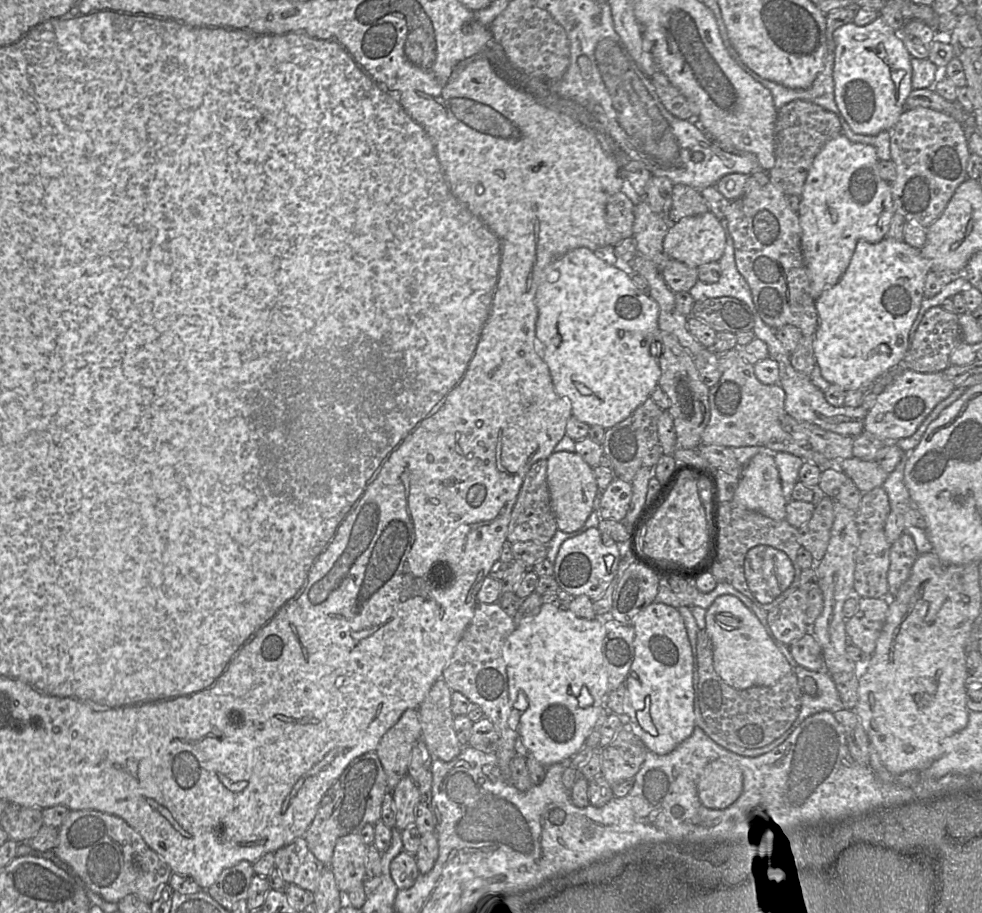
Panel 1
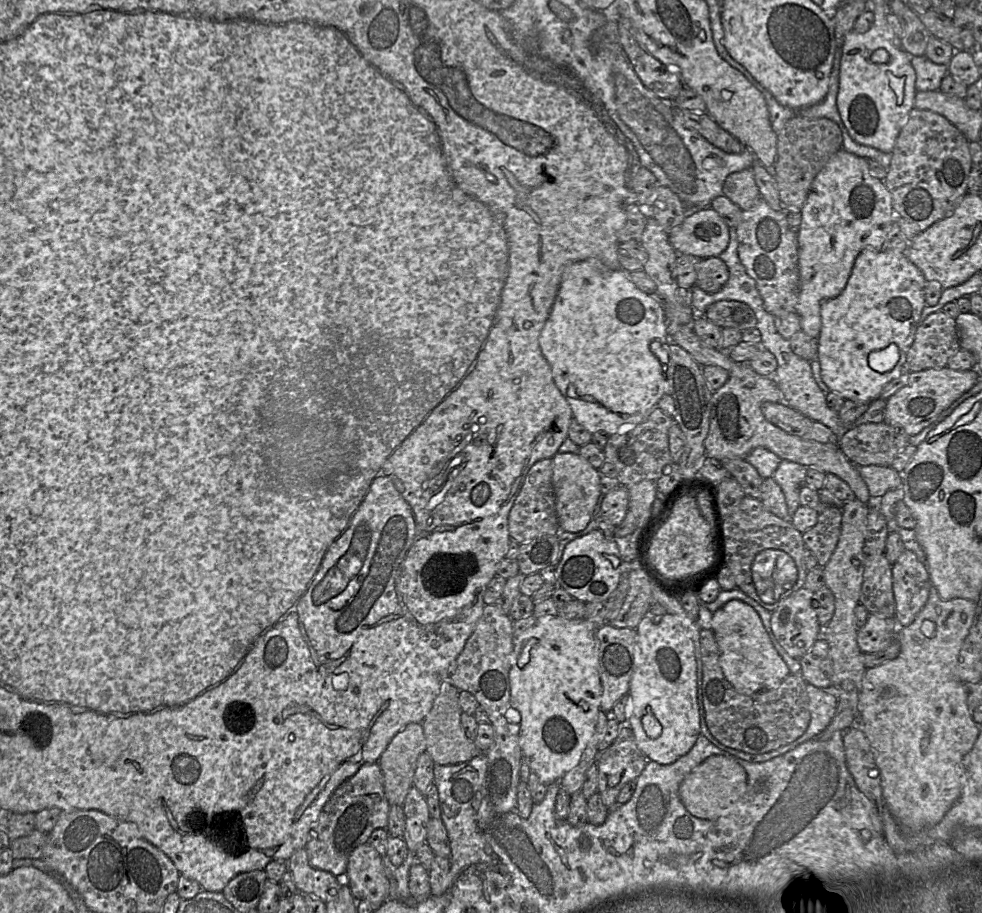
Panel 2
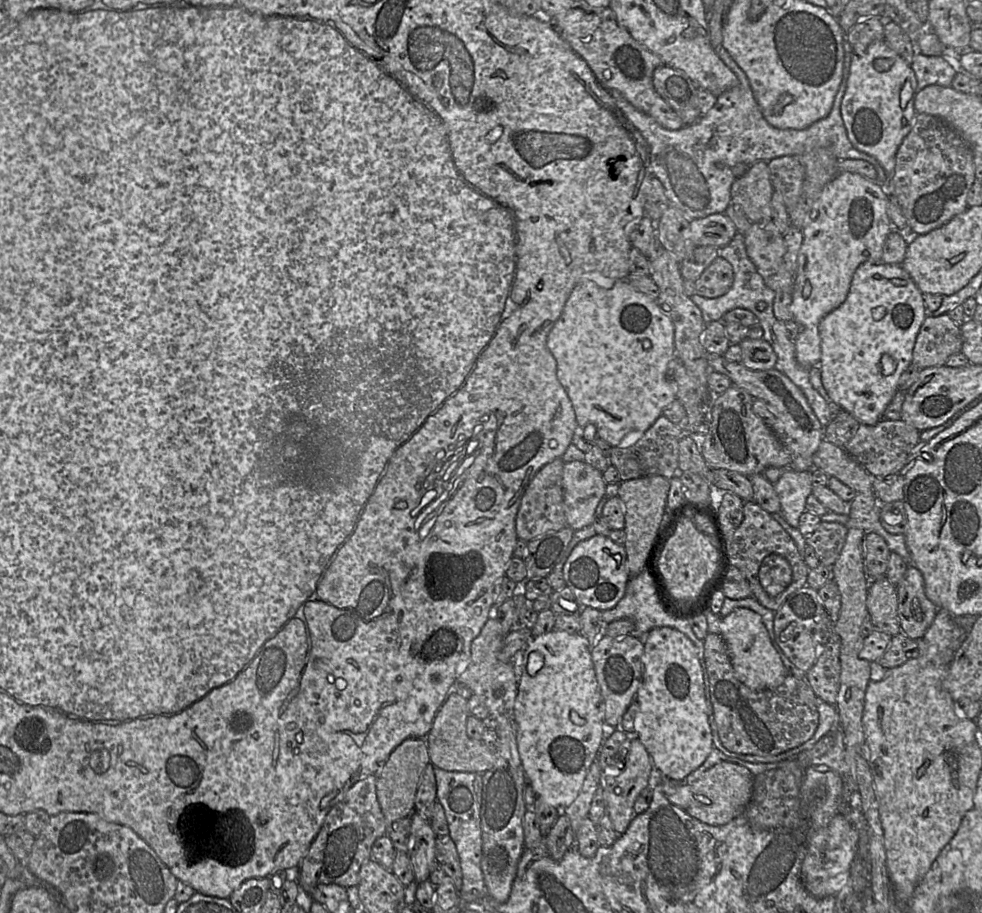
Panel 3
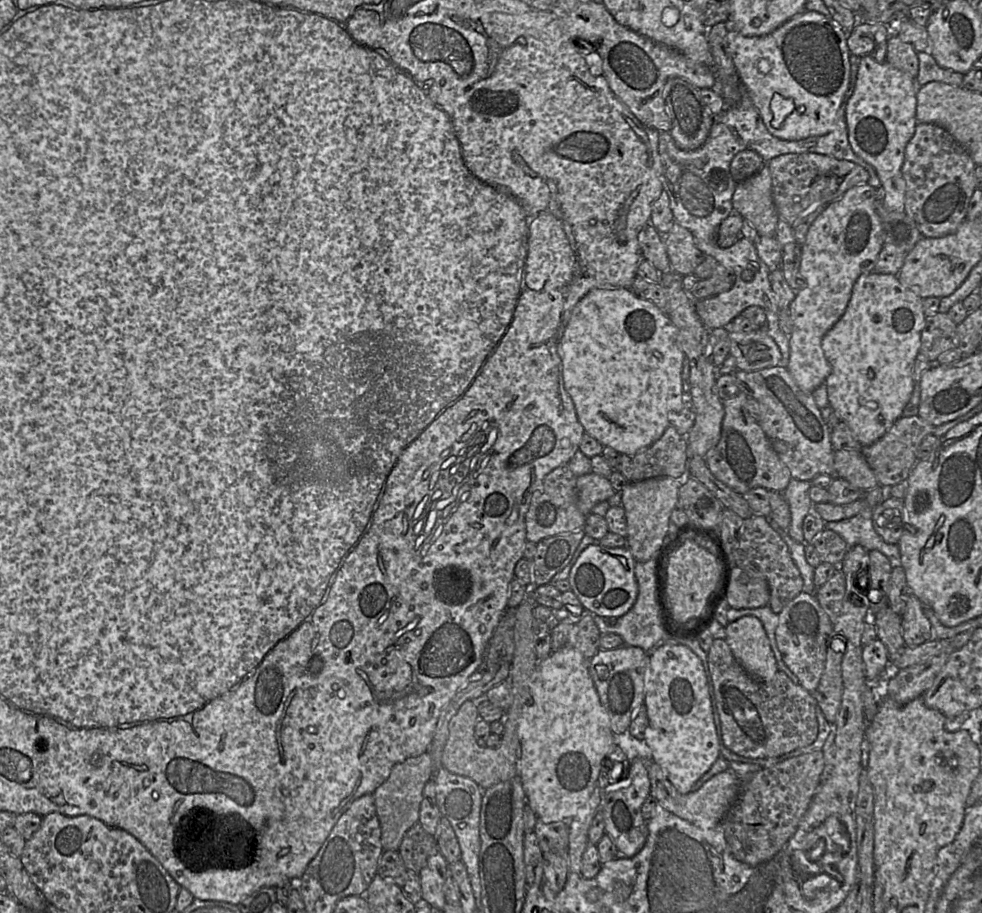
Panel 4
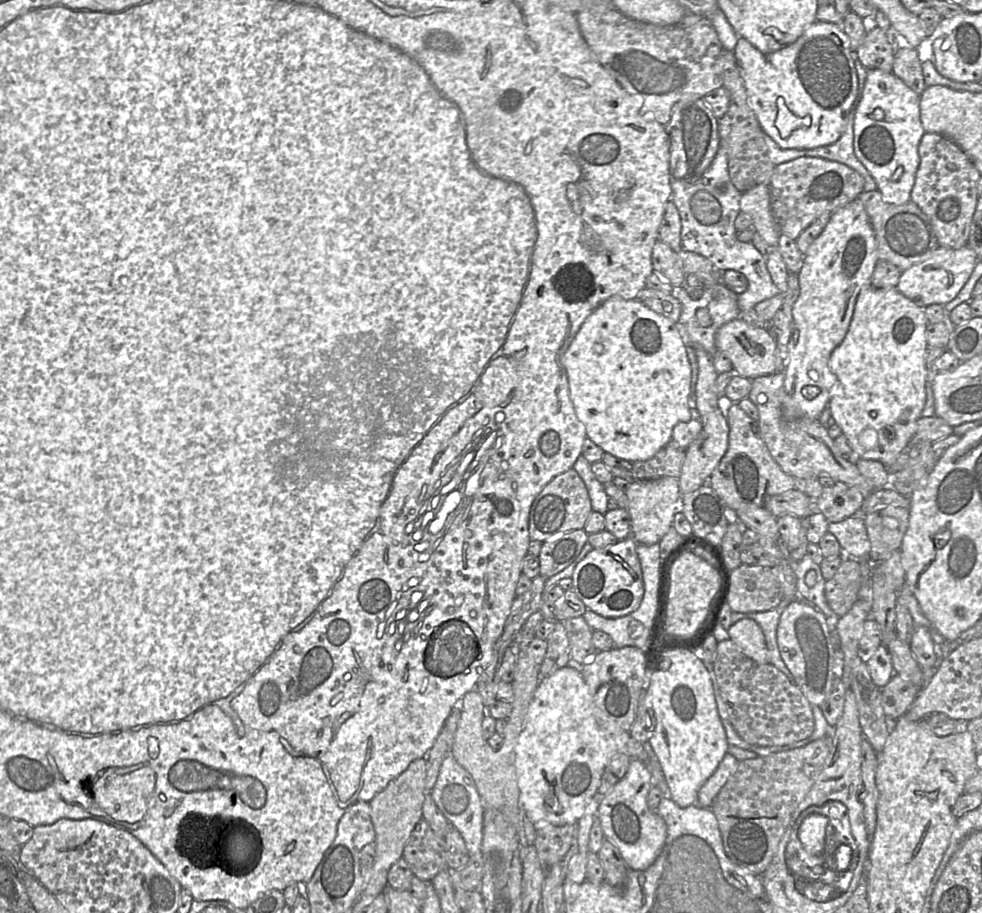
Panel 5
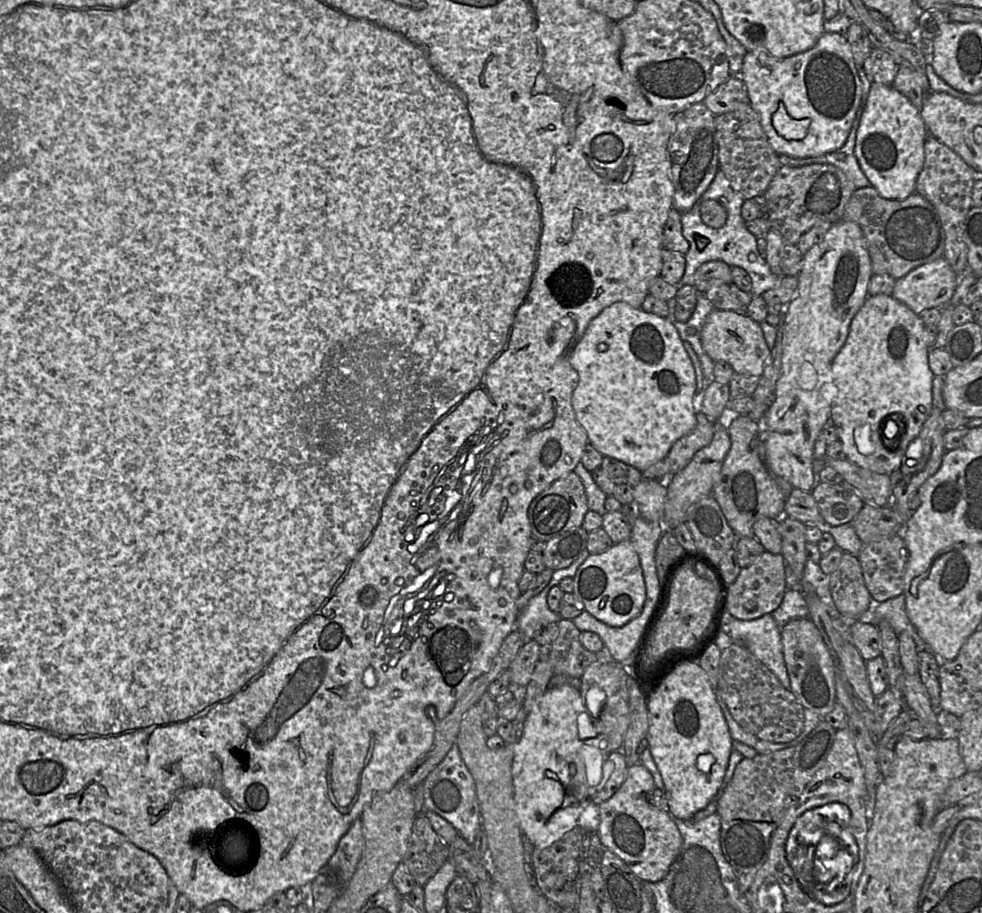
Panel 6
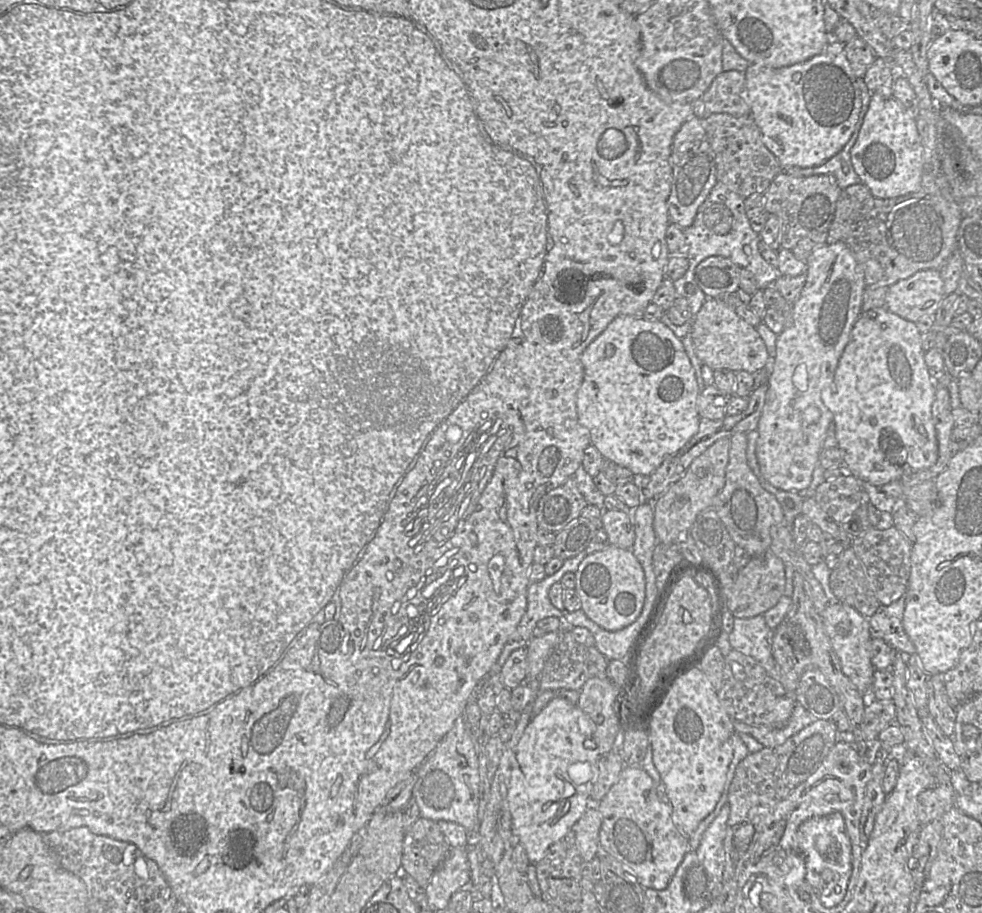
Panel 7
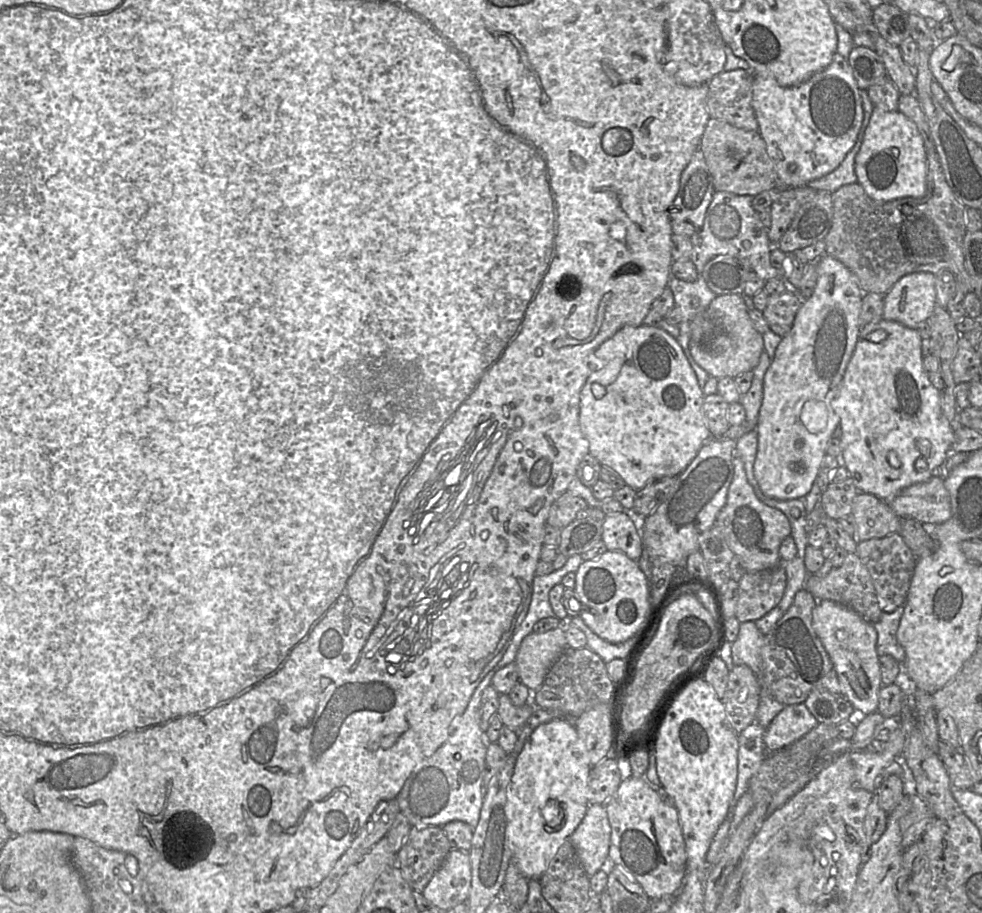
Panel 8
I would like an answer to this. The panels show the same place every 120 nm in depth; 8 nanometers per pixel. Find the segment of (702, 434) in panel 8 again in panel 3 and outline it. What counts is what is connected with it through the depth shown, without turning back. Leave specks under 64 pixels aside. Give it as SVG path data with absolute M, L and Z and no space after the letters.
M626 280L617 281L612 288L605 289L592 281L581 281L573 289L548 336L548 349L555 359L557 375L572 404L576 422L583 428L592 429L597 437L608 442L612 447L619 446L621 440L632 431L645 432L654 421L663 415L663 409L676 399L674 381L668 378L668 364L675 357L674 325L662 311L656 300L639 292Z

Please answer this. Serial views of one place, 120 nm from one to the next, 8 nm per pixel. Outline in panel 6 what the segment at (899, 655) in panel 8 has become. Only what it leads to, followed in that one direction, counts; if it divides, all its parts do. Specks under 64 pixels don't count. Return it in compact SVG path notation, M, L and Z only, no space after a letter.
M900 594L884 602L875 603L873 605L874 623L872 624L877 626L878 622L886 620L897 635L908 633L915 641L918 651L929 650L907 616L905 599L905 594Z

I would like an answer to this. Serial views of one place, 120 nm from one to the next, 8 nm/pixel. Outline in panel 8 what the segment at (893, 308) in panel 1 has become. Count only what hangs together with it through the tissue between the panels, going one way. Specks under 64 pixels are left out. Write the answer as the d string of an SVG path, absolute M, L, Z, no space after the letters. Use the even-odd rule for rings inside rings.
M882 319L876 323L869 323L860 330L853 355L831 402L842 430L840 462L854 479L859 492L869 493L889 502L905 488L938 475L938 469L951 453L955 425L942 413L938 390L924 369L923 358L922 337L917 329ZM921 438L928 439L932 448L930 454L924 456L927 468L919 471L915 468L915 462L923 456L917 447L917 441ZM890 451L894 451L898 456L900 466L897 468L892 467L887 460Z

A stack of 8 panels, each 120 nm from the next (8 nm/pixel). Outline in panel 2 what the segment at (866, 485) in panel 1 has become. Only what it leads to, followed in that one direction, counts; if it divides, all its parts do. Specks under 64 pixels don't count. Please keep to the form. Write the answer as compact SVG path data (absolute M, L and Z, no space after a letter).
M856 466L872 499L880 499L889 490L902 486L901 473L885 466Z

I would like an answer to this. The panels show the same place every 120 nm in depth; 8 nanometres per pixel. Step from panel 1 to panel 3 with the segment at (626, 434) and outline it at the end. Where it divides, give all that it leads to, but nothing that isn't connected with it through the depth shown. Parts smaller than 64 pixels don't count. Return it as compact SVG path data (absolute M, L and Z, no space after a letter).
M660 415L635 444L629 447L612 447L609 463L618 470L622 481L649 475L671 479L679 472L679 441L682 435L683 431L678 425Z

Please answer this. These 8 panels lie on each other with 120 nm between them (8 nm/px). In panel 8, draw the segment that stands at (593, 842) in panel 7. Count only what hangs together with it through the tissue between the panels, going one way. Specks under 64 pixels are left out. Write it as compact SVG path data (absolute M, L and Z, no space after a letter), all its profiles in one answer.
M590 804L584 818L569 838L579 861L591 877L608 858L611 827L604 804Z

